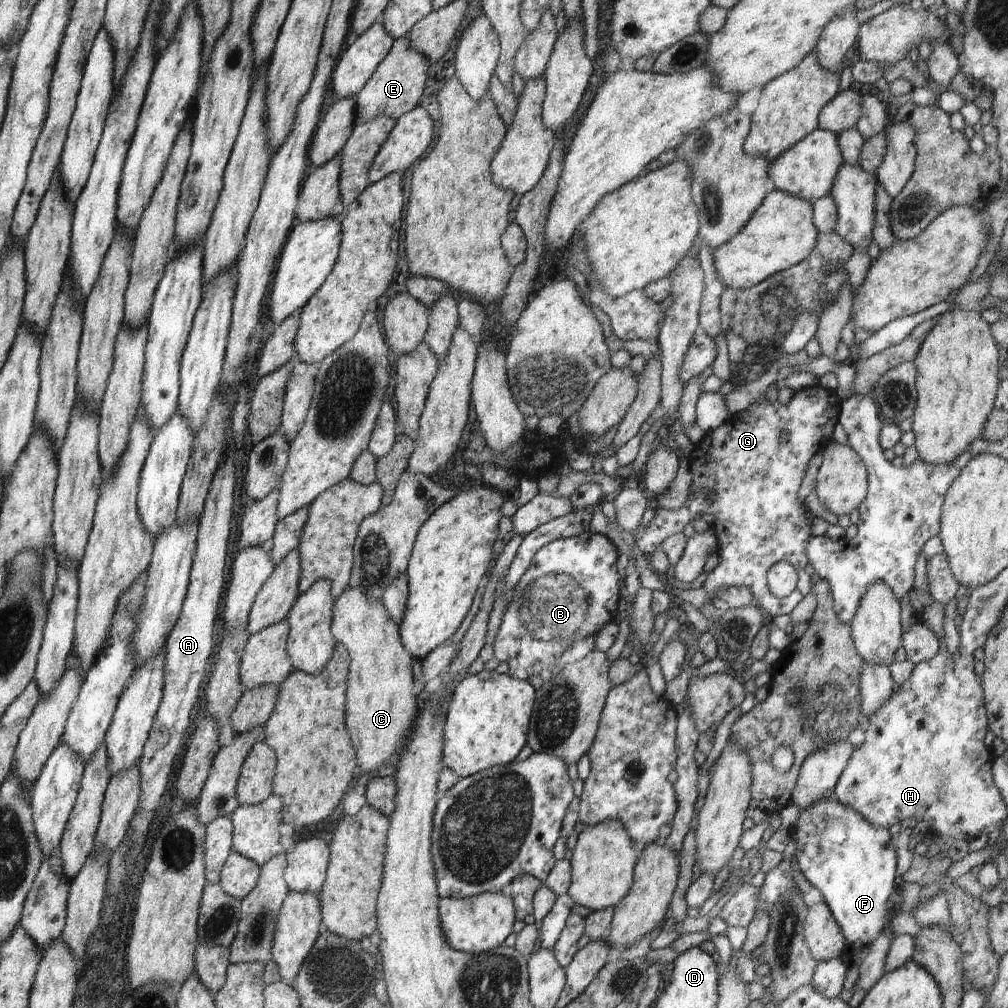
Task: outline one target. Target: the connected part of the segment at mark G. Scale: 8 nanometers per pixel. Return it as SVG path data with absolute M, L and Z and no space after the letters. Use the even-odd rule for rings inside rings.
M816 383L812 387L793 392L790 401L785 404L779 401L770 403L762 396L744 409L741 417L736 419L733 416L726 419L720 426L705 433L695 444L695 449L689 452L691 483L685 504L673 511L656 507L655 516L650 524L646 528L638 527L633 532L638 548L648 557L658 550L668 537L682 533L685 524L696 514L710 514L714 518L710 528L714 530L719 544L716 550L719 563L703 584L711 603L721 611L755 604L759 608L764 608L773 617L790 614L813 587L810 584L810 576L804 571L806 564L809 563L806 545L812 536L812 519L807 515L805 504L798 499L798 488L812 456L822 452L825 442L832 438L833 429L839 422L841 401L842 398L835 391L825 389ZM783 431L788 432L786 442L782 440ZM710 492L716 492L716 500L708 499ZM780 560L790 562L800 576L798 588L781 599L770 592L766 580L768 569Z

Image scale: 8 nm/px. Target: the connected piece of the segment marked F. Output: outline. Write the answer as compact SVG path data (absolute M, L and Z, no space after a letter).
M833 797L817 800L810 806L800 809L800 816L791 830L795 832L791 836L796 842L793 860L797 860L798 868L806 880L820 890L823 901L828 905L842 930L846 944L840 958L848 965L854 954L866 952L871 942L890 922L890 918L886 917L888 913L886 902L900 884L896 877L897 855L894 850L894 839L890 836L889 829L874 826L874 823L868 822L858 811Z

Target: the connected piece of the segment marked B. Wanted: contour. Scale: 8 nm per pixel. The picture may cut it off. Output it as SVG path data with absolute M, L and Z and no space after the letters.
M584 531L578 536L559 538L540 547L532 558L528 570L521 576L512 600L507 604L494 643L494 657L506 662L508 674L520 680L530 676L549 674L554 662L573 642L587 635L595 636L601 628L616 620L620 598L618 575L618 551L614 543L604 535Z

